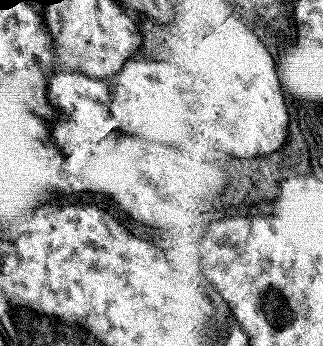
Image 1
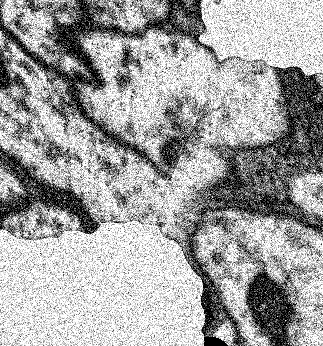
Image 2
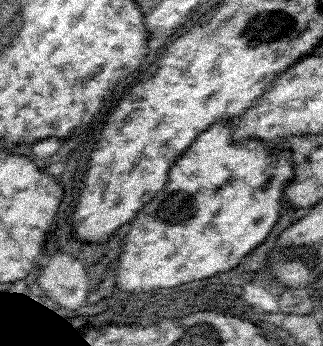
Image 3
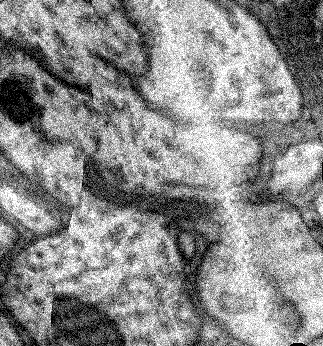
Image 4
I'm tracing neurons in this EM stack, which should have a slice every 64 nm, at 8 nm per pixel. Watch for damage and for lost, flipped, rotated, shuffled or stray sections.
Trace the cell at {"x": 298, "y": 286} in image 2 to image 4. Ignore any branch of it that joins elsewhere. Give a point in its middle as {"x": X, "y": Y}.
{"x": 282, "y": 283}

